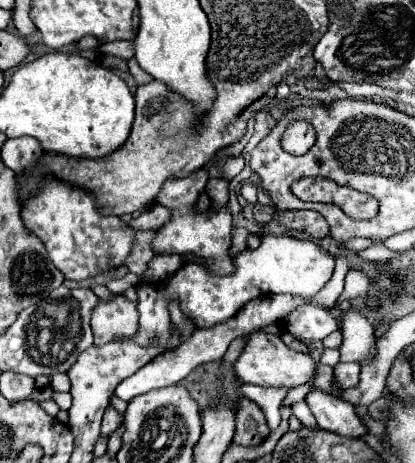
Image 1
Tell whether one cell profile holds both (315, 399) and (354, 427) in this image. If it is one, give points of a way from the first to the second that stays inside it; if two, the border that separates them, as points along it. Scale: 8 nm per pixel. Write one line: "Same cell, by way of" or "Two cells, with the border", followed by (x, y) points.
Same cell, by way of (334, 415)

